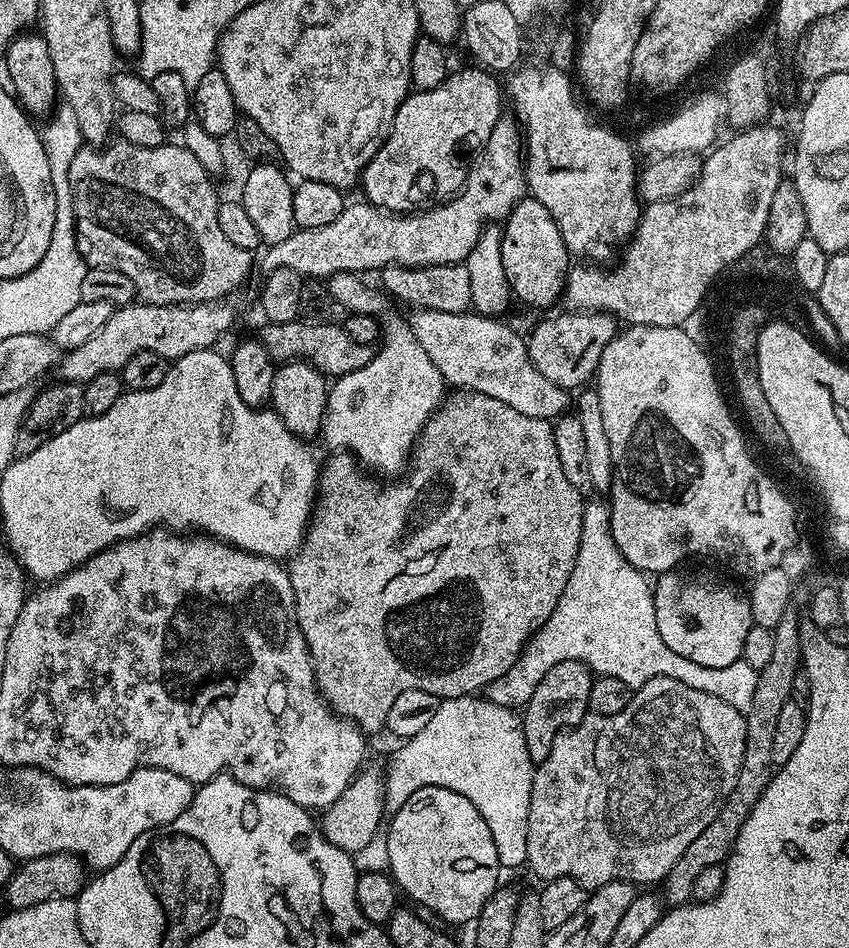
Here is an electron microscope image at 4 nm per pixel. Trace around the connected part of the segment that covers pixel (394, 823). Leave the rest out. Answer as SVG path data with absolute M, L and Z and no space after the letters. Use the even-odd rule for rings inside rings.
M422 786L422 790L414 790L414 794L410 794L410 798L406 798L406 802L402 802L402 806L395 809L391 816L386 824L387 871L395 880L397 889L403 895L405 892L413 905L428 907L438 918L453 926L471 925L501 883L502 865L494 834L490 834L490 826L486 826L486 818L478 814L470 798L462 798L462 794L442 786Z

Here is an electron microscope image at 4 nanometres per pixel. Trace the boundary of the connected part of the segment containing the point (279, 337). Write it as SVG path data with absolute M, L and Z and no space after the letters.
M298 318L285 324L265 323L263 327L264 329L258 332L258 339L274 362L307 360L326 378L345 376L354 370L362 370L372 361L374 355L373 345L354 342L354 338L350 338L350 334L346 334L346 330L336 322L309 324L307 320Z

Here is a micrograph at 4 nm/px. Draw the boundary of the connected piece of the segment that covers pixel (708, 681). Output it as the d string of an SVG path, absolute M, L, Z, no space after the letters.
M589 499L582 514L582 542L578 546L578 558L574 562L574 570L570 570L570 582L566 582L566 590L562 590L562 598L558 598L558 606L554 606L554 614L538 629L527 648L520 653L520 659L494 682L490 682L482 689L483 695L490 702L498 706L506 706L513 710L523 709L530 694L546 678L546 670L558 666L558 662L577 660L591 668L596 676L619 678L626 682L630 689L637 689L650 682L650 678L665 676L674 678L678 682L686 682L686 686L694 686L694 690L706 690L706 694L714 694L722 698L722 702L730 702L734 710L748 713L750 702L754 698L754 686L758 686L757 665L747 664L747 659L741 658L730 662L730 666L711 668L698 666L698 662L690 662L690 658L682 658L682 654L674 654L666 642L662 642L662 634L658 634L658 618L654 618L653 585L649 577L639 572L626 558L622 558L622 550L612 537L610 530L610 507L600 500Z

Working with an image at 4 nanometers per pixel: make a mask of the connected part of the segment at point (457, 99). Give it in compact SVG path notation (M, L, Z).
M475 67L449 71L447 78L434 86L434 90L409 91L408 97L394 114L392 129L388 131L384 145L363 170L363 199L367 203L386 212L407 214L431 208L433 204L442 204L460 191L472 169L472 161L490 138L490 130L494 130L502 115L502 84L496 81L499 79L493 73L483 67Z

